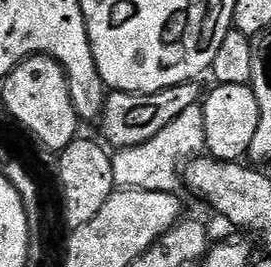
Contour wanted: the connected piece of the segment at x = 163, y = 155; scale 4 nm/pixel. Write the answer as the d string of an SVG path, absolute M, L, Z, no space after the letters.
M201 105L190 106L178 118L155 134L147 142L135 147L118 149L113 155L112 169L117 188L137 188L177 192L181 184L182 164L202 153L206 147L206 130Z

